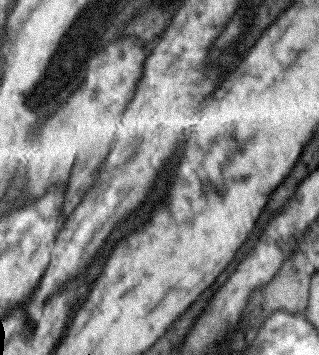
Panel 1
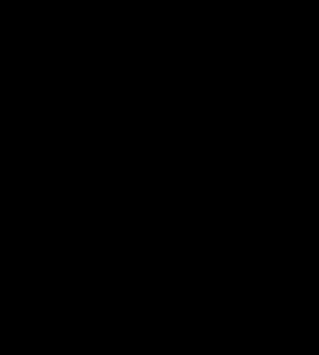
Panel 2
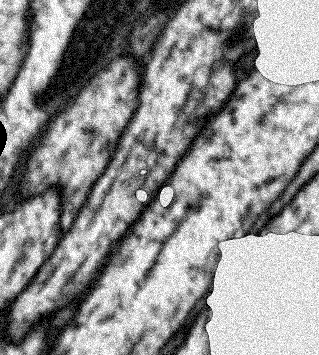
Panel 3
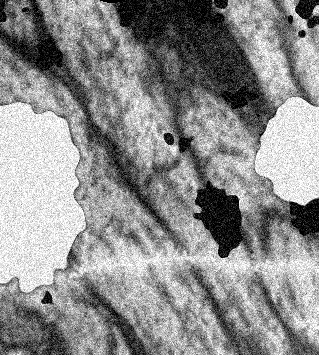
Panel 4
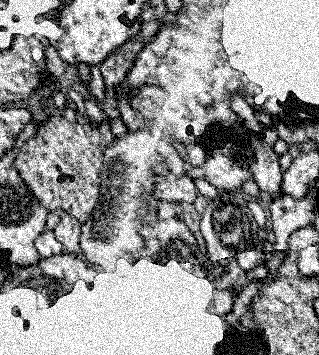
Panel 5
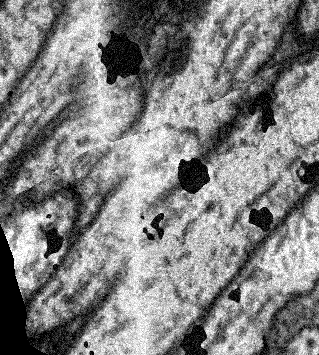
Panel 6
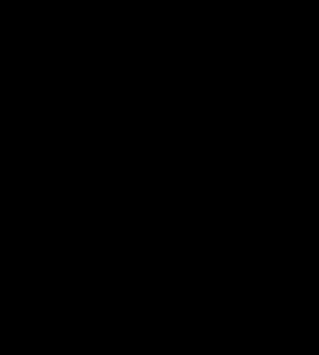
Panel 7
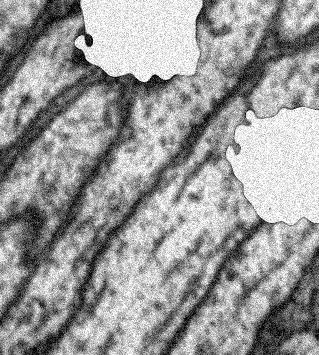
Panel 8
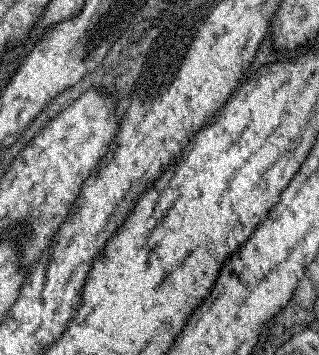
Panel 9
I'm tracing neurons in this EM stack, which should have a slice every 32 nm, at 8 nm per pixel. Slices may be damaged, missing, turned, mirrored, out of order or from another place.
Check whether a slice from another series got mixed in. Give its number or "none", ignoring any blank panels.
5

